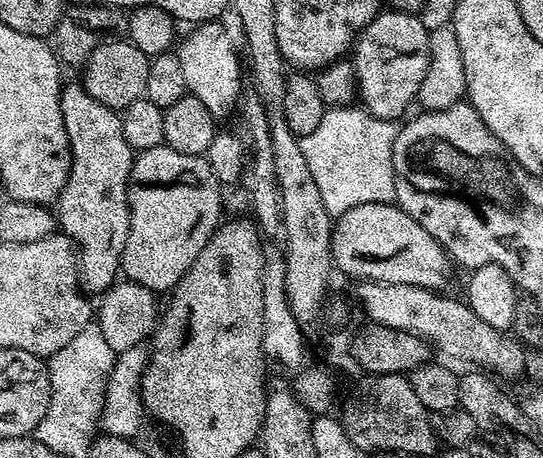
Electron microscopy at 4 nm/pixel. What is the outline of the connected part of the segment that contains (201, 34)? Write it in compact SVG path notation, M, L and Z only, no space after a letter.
M202 21L185 40L180 41L177 48L177 57L183 71L183 80L186 86L186 91L202 102L207 110L211 111L214 118L222 118L230 109L234 109L237 103L238 94L243 83L241 76L241 68L239 60L233 46L233 42L228 32L220 25L220 21Z

